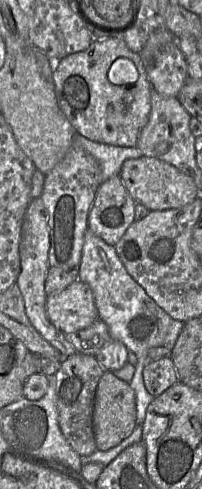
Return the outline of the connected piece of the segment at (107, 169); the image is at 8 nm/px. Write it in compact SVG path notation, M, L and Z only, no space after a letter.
M76 131L74 133L74 145L80 145L98 161L102 170L102 182L112 176L119 175L126 160L143 156L137 147L121 147L98 143L87 139Z

